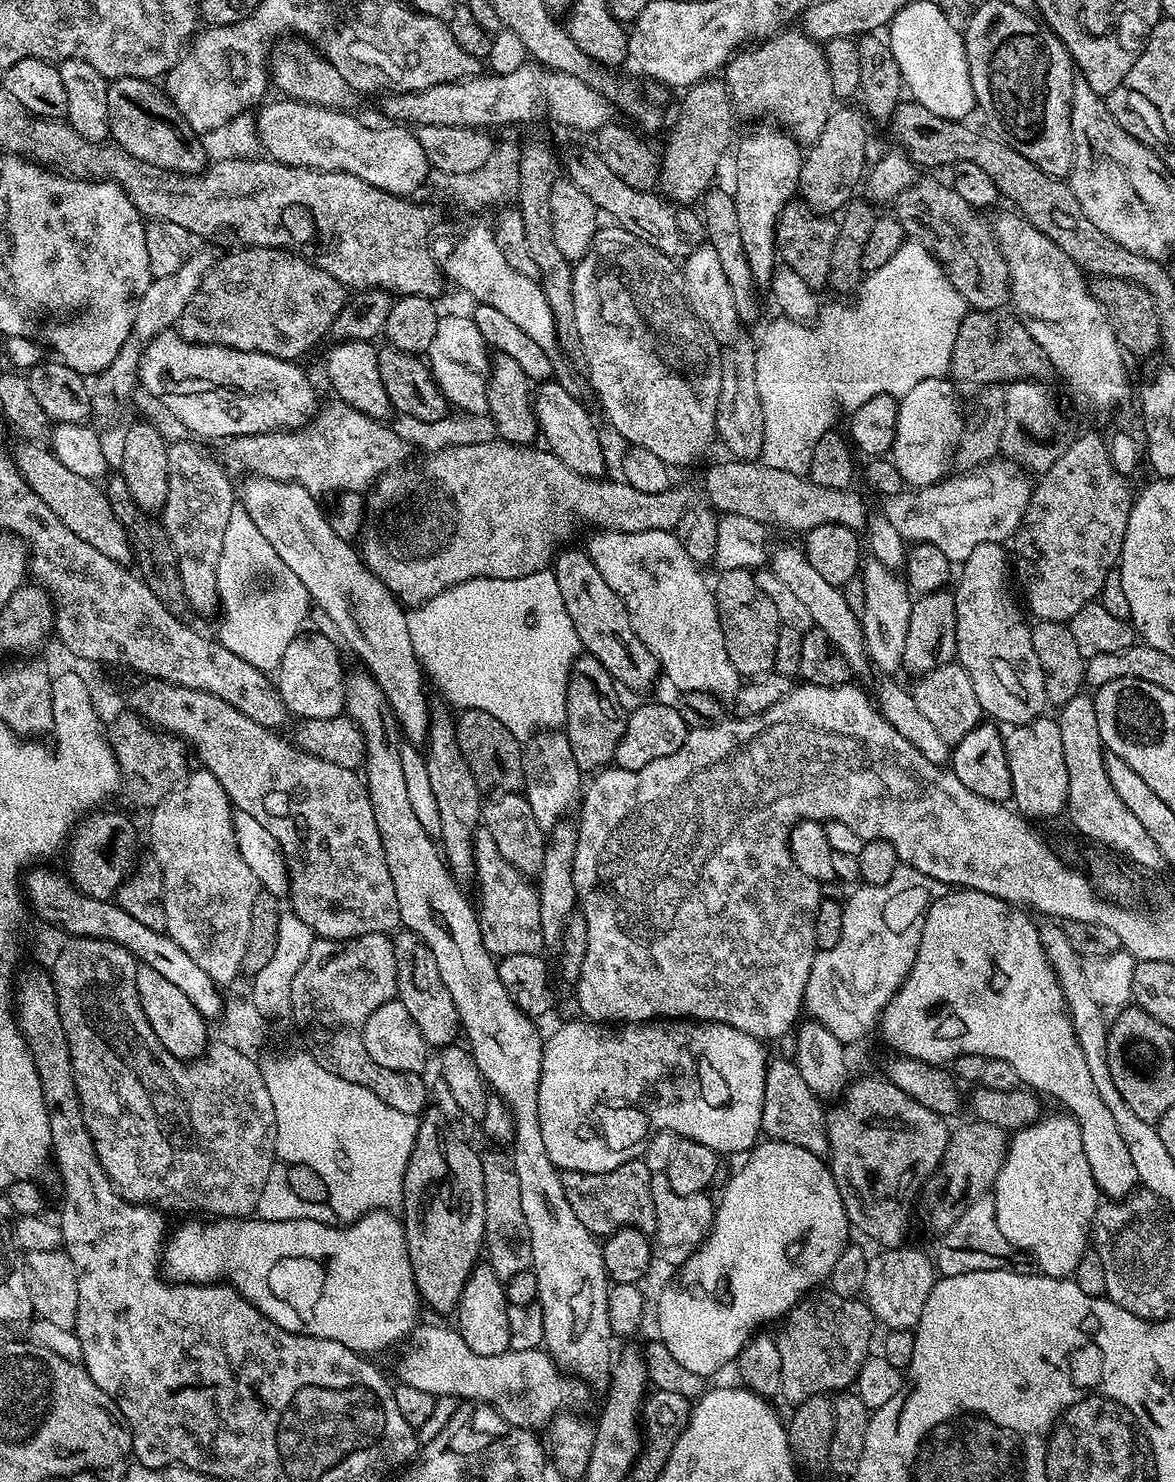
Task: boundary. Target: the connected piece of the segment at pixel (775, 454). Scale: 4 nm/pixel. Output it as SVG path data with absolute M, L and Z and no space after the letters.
M911 238L905 239L904 245L886 262L886 266L878 266L878 270L867 273L860 280L858 291L855 293L856 304L828 304L819 309L814 323L801 322L799 320L789 320L779 318L764 333L761 334L760 340L756 344L756 374L758 376L758 398L762 398L762 422L764 423L764 441L759 459L766 466L774 470L786 470L790 474L807 476L810 470L810 454L814 454L814 446L822 434L826 434L833 427L836 420L836 407L840 403L850 404L853 409L863 406L864 403L870 402L876 395L890 395L895 398L905 396L918 382L926 378L938 378L944 376L952 367L952 354L954 352L954 342L958 338L958 330L965 316L970 309L965 304L962 294L954 290L950 278L944 273L944 268L935 260L926 250L926 246L919 244L917 240Z

